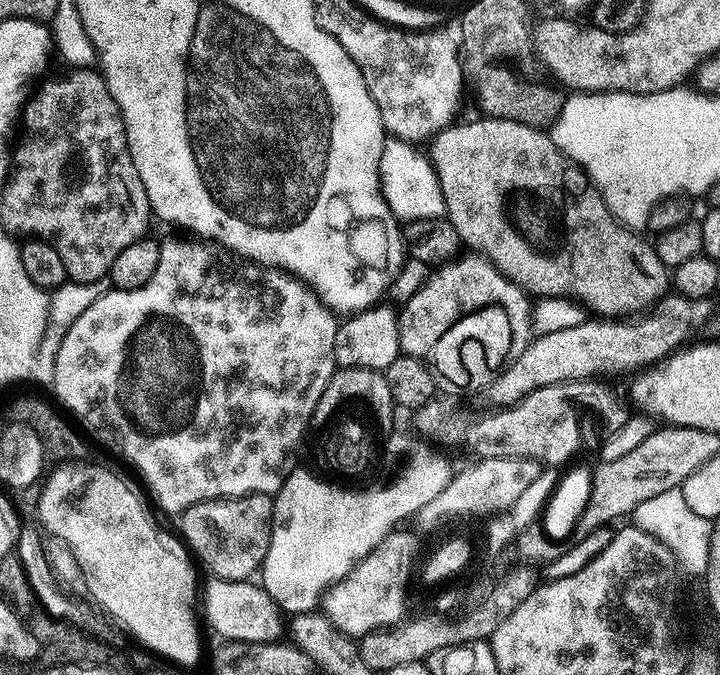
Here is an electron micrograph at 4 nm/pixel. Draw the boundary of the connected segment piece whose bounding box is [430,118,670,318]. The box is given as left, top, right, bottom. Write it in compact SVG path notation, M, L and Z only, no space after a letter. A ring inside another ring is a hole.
M479 119L469 124L455 123L430 144L430 159L436 166L446 198L446 220L453 224L454 230L460 228L459 232L464 232L461 245L472 240L476 247L471 251L479 253L493 269L496 267L505 281L512 276L516 276L516 282L520 280L517 289L528 284L524 292L536 288L536 298L558 296L577 301L600 318L632 318L643 313L643 308L660 304L669 295L670 268L659 260L655 247L648 245L639 231L625 228L615 220L597 188L592 187L583 170L561 152L547 131L513 120ZM532 192L536 192L536 208L540 208L540 212L552 212L552 216L564 212L564 216L560 216L560 244L552 244L552 248L544 248L544 240L540 240L540 244L528 244L528 240L520 236L520 228L512 228L516 204L520 204L520 216L524 216L524 204L532 200Z

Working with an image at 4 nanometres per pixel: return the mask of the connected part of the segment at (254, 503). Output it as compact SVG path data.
M254 492L250 496L234 496L227 500L207 500L190 506L178 516L180 532L192 552L212 571L211 575L218 580L247 581L252 571L261 567L261 554L267 554L268 541L272 534L272 502L271 495Z

